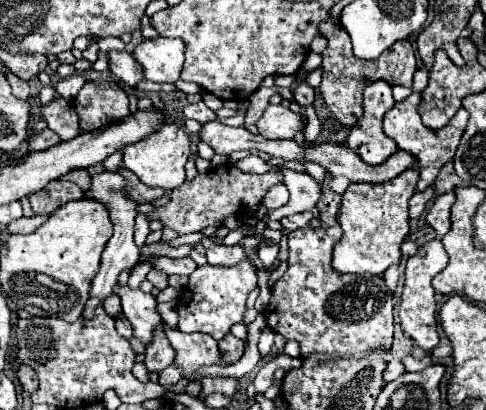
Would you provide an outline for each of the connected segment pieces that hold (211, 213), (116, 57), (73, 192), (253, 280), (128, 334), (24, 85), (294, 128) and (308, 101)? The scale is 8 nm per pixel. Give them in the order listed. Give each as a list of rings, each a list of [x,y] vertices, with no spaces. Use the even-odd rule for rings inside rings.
[[[223,165],[203,175],[197,175],[191,183],[183,183],[181,187],[173,189],[171,201],[163,207],[157,207],[147,217],[163,221],[163,225],[175,229],[179,235],[197,233],[205,227],[221,227],[227,217],[239,217],[241,209],[259,205],[265,193],[269,191],[269,187],[279,181],[283,181],[283,175],[279,171],[269,171],[263,175],[249,175],[249,173],[239,171],[237,167]]]
[[[111,51],[109,53],[109,69],[119,79],[119,83],[123,83],[127,87],[137,87],[139,81],[145,79],[143,67],[139,67],[139,63],[135,63],[133,55],[129,55],[127,51],[121,51],[121,53]]]
[[[65,179],[51,181],[45,189],[29,195],[35,215],[53,213],[55,209],[59,209],[67,201],[75,201],[75,199],[83,199],[83,191],[75,183],[65,181]]]
[[[243,261],[235,267],[217,267],[217,265],[215,267],[213,265],[197,267],[189,275],[189,283],[179,295],[177,327],[185,333],[201,331],[201,333],[207,333],[213,339],[221,341],[229,333],[233,323],[243,321],[245,311],[247,311],[247,307],[245,307],[247,295],[255,287],[257,287],[257,275],[255,275],[255,267],[249,261]]]
[[[119,315],[115,317],[115,327],[117,332],[125,339],[130,340],[132,338],[132,327],[124,315]]]
[[[7,69],[7,79],[9,79],[9,83],[11,83],[11,89],[13,89],[13,93],[15,95],[19,95],[19,99],[29,99],[29,91],[31,91],[31,87],[29,87],[29,83],[27,81],[23,81],[23,79],[19,79],[11,69]]]
[[[267,105],[263,117],[257,121],[259,133],[267,139],[295,139],[297,133],[305,131],[305,125],[303,115],[285,105]]]
[[[301,83],[297,87],[297,91],[295,91],[295,99],[299,101],[301,107],[313,105],[313,101],[315,101],[315,89],[311,85],[307,85],[307,83]]]

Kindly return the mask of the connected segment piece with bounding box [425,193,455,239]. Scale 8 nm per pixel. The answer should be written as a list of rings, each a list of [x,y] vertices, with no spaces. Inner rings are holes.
[[[445,193],[445,195],[441,195],[441,197],[435,199],[433,207],[429,209],[429,213],[427,213],[427,217],[425,217],[427,223],[435,229],[435,233],[437,233],[439,239],[441,239],[443,235],[447,235],[447,231],[451,229],[449,211],[451,211],[453,203],[455,203],[455,193]]]

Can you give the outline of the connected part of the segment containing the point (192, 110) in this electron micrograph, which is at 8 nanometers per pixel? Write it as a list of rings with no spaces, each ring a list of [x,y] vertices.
[[[203,101],[193,103],[193,105],[187,105],[187,107],[183,109],[183,113],[185,113],[187,119],[195,119],[195,121],[199,121],[199,123],[207,123],[207,121],[217,119],[215,111],[211,111]]]

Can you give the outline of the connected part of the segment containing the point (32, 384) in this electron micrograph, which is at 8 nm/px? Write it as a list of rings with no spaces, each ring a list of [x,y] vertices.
[[[21,365],[19,369],[17,369],[17,377],[19,377],[19,381],[21,381],[21,385],[23,385],[23,391],[27,391],[27,393],[33,393],[33,391],[37,391],[37,387],[39,387],[39,379],[37,379],[37,375],[35,375],[35,369],[33,367],[27,367],[27,365]]]

